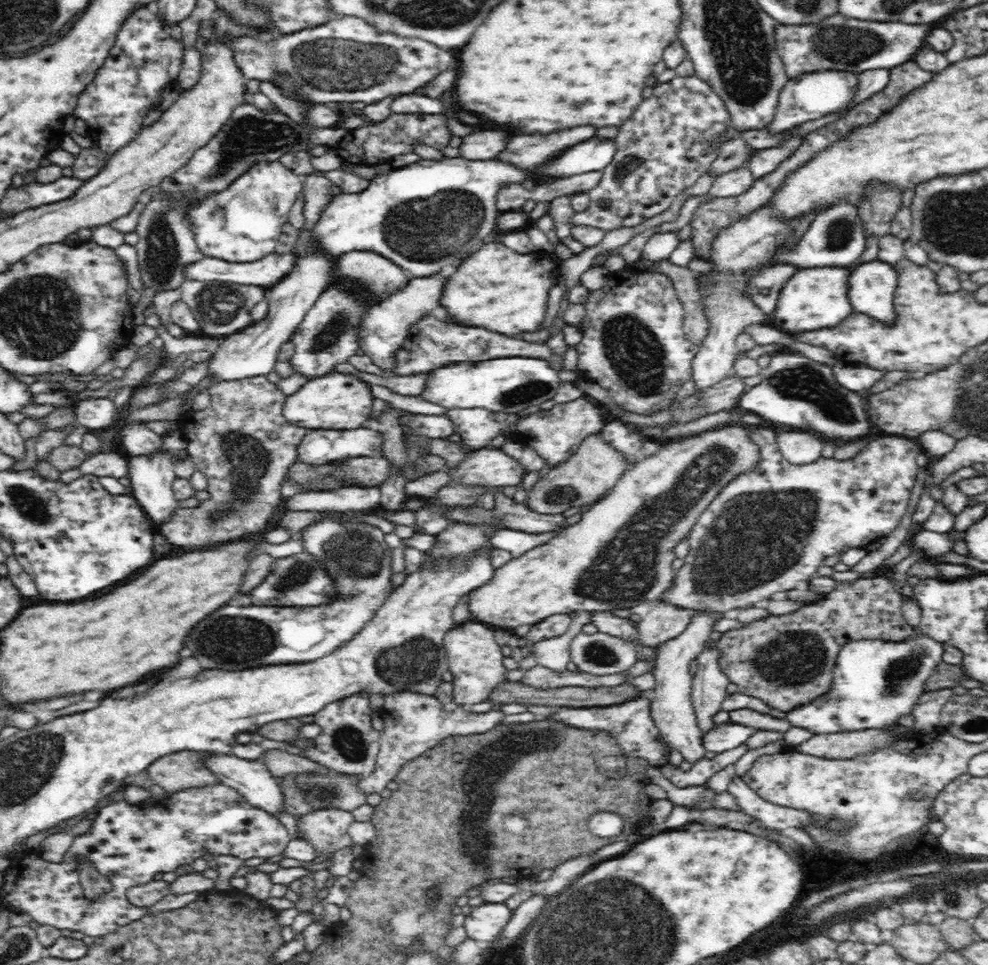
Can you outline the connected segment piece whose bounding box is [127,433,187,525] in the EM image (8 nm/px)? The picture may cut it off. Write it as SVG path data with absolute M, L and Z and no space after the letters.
M170 433L162 436L162 446L156 452L146 455L127 456L127 477L131 482L129 491L141 504L143 511L155 525L164 524L166 520L173 516L172 512L178 509L178 503L176 503L174 491L172 490L172 482L177 478L174 474L174 460L176 455L186 450L187 443L185 440Z

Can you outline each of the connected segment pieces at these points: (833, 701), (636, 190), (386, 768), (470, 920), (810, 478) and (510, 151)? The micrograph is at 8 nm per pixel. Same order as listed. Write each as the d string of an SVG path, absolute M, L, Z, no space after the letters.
M918 632L910 640L904 641L880 639L848 641L840 648L836 668L833 670L833 683L829 691L816 700L787 712L786 719L792 727L807 728L814 735L886 728L892 722L896 722L898 716L912 712L919 697L926 693L924 680L927 680L928 676L931 676L932 672L935 672L936 668L940 666L944 652L944 644Z
M677 76L670 82L656 84L653 88L653 93L650 98L644 100L636 112L632 114L628 120L625 120L621 125L619 125L619 131L615 141L617 146L617 151L613 156L612 162L603 168L603 176L600 180L600 183L596 185L596 188L589 190L587 192L588 197L590 197L590 202L588 203L588 208L582 212L575 212L574 216L570 219L569 223L572 224L581 224L581 226L592 226L594 228L602 228L605 232L612 231L616 228L622 227L633 227L636 226L656 214L664 212L667 208L670 208L674 198L678 196L686 188L690 188L696 184L696 181L702 174L709 171L711 168L712 162L716 160L718 152L720 152L720 146L725 142L728 142L732 139L738 139L740 131L736 130L736 127L732 124L732 119L728 113L727 106L724 105L723 100L714 92L711 85L706 81L701 80L700 77L690 76L690 77L680 77Z
M449 682L441 683L432 695L421 694L421 691L404 690L383 696L382 710L392 716L392 720L388 720L388 724L385 724L388 727L386 732L394 732L394 734L380 734L376 766L370 774L359 778L357 784L361 792L366 795L370 792L382 792L387 788L388 782L395 780L396 774L403 765L422 755L429 748L435 747L442 740L455 736L480 735L504 720L504 714L499 710L488 711L486 714L472 714L472 712L468 714L462 705L452 698L452 686Z
M484 902L472 908L462 926L470 939L480 944L495 943L495 937L503 932L504 924L511 920L512 909L504 903Z
M753 427L751 432L751 440L759 447L759 461L755 464L750 472L744 472L732 479L721 491L716 498L704 509L702 515L694 524L688 539L690 551L683 559L684 565L675 571L676 580L673 581L672 588L668 592L664 592L660 603L674 605L680 609L692 610L694 612L703 613L724 613L734 608L748 608L748 606L756 605L756 602L769 600L770 596L776 592L786 592L799 588L803 584L807 584L813 578L817 578L816 570L821 566L821 562L828 556L840 556L840 552L846 551L848 548L864 547L873 540L881 540L884 536L891 534L897 527L904 514L908 510L910 498L912 498L912 490L916 486L916 474L918 474L918 464L916 456L924 452L924 449L917 440L902 436L878 437L876 440L867 441L866 446L850 460L836 460L832 458L819 458L816 462L804 464L804 466L794 466L794 464L786 461L781 454L778 454L778 440L780 432L776 432L767 428Z
M572 128L572 132L560 132L560 136L552 136L552 140L532 140L532 136L514 136L497 158L502 162L513 164L516 169L532 169L542 164L560 149L568 148L597 136L592 128Z

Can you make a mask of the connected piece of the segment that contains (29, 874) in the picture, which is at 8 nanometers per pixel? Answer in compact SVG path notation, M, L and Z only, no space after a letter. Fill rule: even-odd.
M222 783L172 793L148 808L132 806L125 801L112 802L97 813L89 833L73 840L62 862L48 862L38 854L30 854L24 856L20 862L16 860L14 868L10 865L3 873L2 904L10 906L16 913L28 912L39 925L46 924L60 930L81 932L94 938L104 937L116 933L121 926L148 915L148 908L134 906L126 899L125 891L128 888L154 881L156 874L175 872L178 866L191 865L196 858L204 856L230 854L246 860L281 855L288 842L288 832L275 816L250 805L236 789ZM80 855L87 856L92 867L96 868L107 885L95 899L86 898L80 888L76 863Z

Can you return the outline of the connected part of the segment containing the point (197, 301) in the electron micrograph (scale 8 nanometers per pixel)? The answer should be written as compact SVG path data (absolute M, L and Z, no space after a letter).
M186 278L181 284L180 300L190 307L198 330L207 337L223 339L228 335L242 331L254 323L251 310L254 304L266 299L268 287L260 285L243 285L219 280L194 280Z

